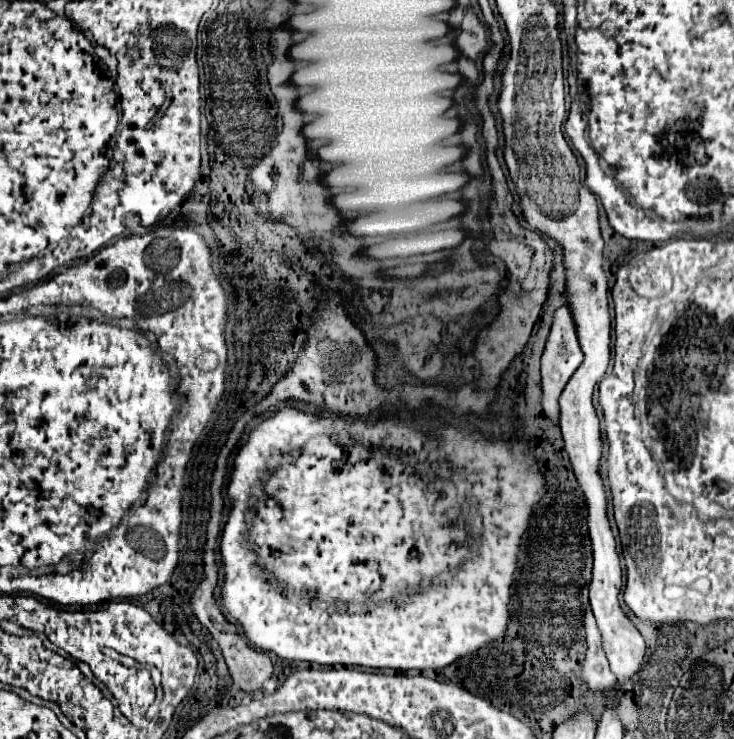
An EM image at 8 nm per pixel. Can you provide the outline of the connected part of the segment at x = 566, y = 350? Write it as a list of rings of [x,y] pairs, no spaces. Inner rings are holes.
[[[568,306],[558,308],[554,314],[554,324],[550,330],[550,336],[546,340],[546,348],[542,354],[542,408],[544,414],[558,424],[560,420],[560,406],[558,406],[558,398],[564,390],[564,386],[568,384],[570,376],[576,372],[576,368],[582,362],[582,350],[578,346],[578,338],[576,338],[576,330],[574,330],[574,320],[570,316]]]

